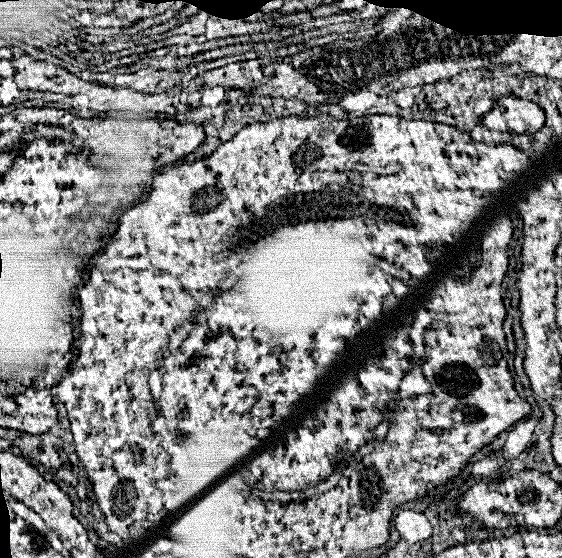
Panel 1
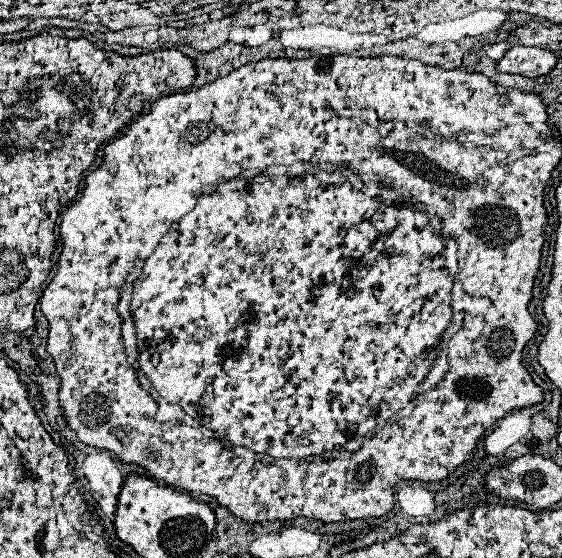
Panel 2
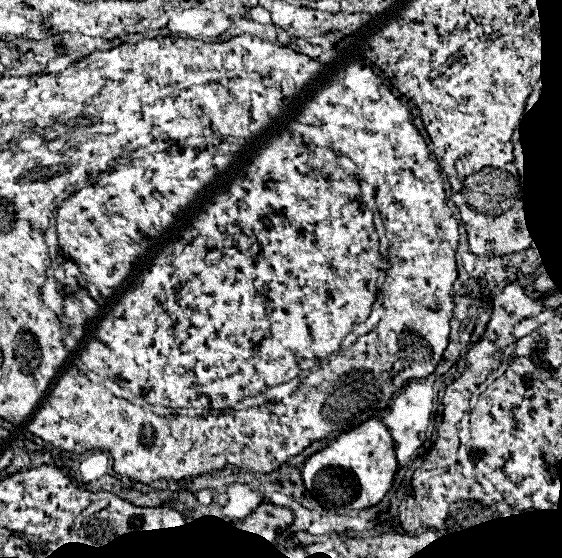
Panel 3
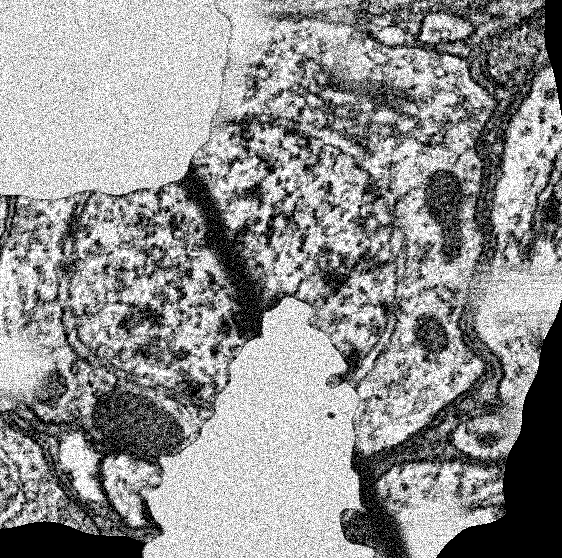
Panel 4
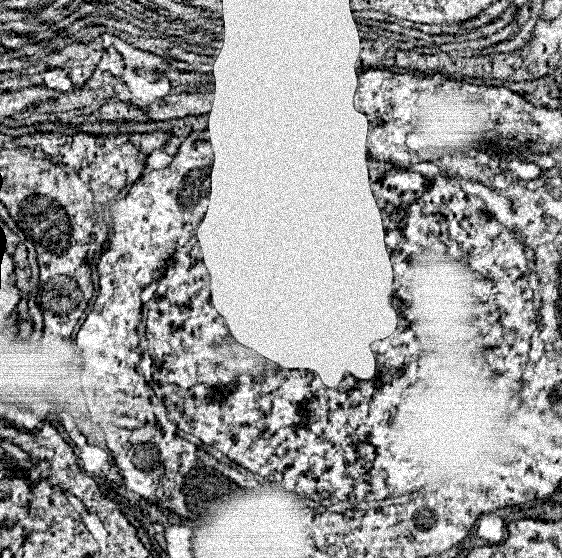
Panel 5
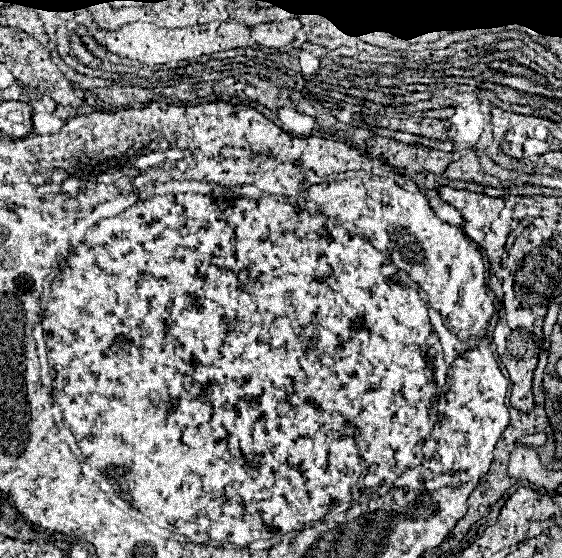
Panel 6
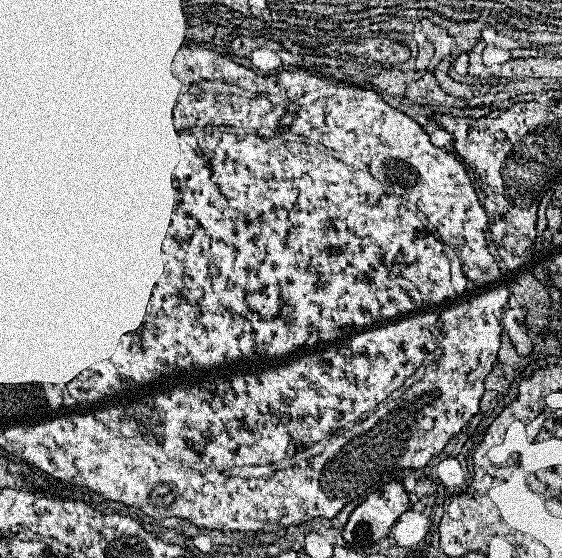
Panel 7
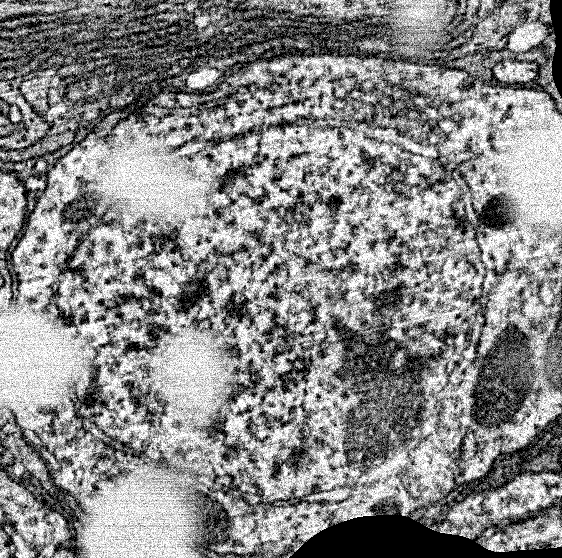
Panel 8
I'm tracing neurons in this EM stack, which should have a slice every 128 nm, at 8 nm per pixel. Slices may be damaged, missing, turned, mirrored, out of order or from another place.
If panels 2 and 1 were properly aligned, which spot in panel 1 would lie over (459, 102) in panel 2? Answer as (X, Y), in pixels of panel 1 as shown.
(455, 166)

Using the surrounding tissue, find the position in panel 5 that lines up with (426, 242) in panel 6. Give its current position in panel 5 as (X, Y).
(166, 200)

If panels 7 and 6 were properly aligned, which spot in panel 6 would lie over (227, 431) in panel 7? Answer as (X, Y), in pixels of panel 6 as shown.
(207, 515)

